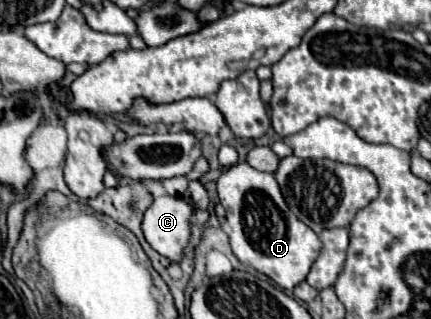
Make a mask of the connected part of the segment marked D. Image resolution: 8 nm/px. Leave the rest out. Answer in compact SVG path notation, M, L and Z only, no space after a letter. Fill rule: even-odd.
M249 163L233 165L233 167L225 169L221 173L221 177L217 179L217 195L221 199L221 205L227 211L227 227L229 227L231 249L233 249L235 257L241 263L251 265L259 273L267 275L269 279L273 279L285 291L293 291L299 283L303 283L307 279L307 275L311 271L311 265L315 263L315 259L321 253L321 241L309 227L305 227L305 223L301 223L289 211L289 207L285 205L285 199L283 199L283 195L279 191L279 185L277 185L273 175L261 173L261 171L253 169Z

